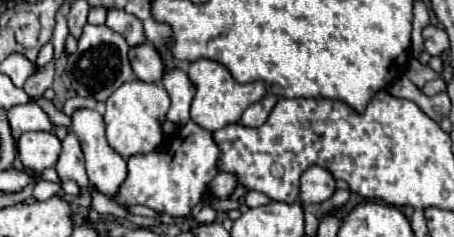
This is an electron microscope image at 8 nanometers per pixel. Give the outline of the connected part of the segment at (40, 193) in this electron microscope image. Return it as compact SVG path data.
M37 182L35 188L33 188L33 192L31 192L31 196L37 198L37 200L47 200L53 194L57 194L59 190L61 190L59 184L53 184L53 182Z

